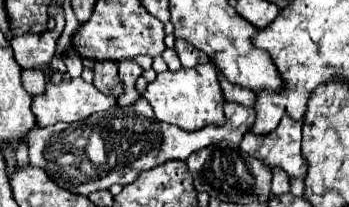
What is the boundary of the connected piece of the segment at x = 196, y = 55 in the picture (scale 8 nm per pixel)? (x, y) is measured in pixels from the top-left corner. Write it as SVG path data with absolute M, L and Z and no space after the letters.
M176 39L176 51L178 51L178 57L182 61L182 67L196 67L200 63L208 63L210 61L204 51L192 47L184 39Z

